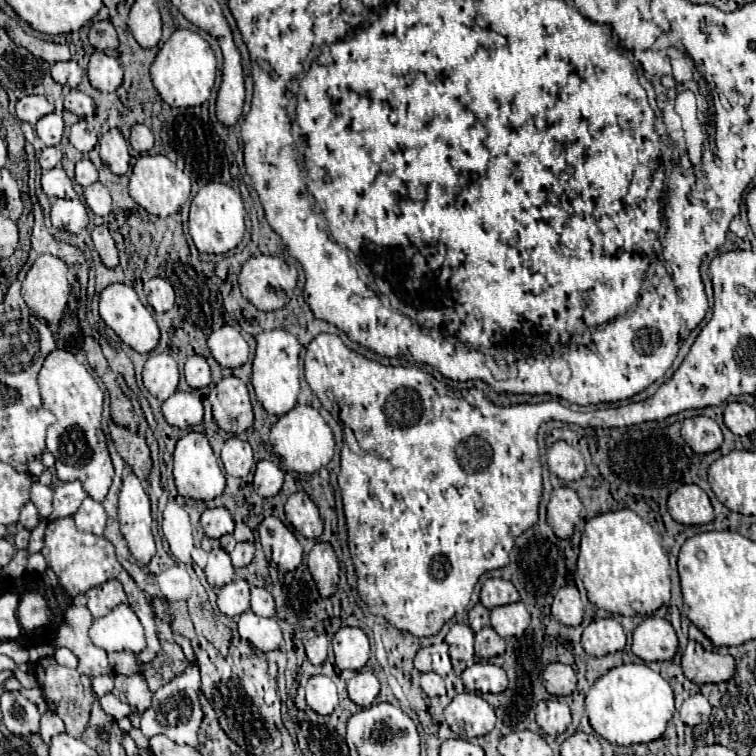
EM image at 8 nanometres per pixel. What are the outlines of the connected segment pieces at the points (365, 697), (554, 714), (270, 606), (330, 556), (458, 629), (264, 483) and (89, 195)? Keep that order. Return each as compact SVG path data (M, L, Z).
M360 670L348 682L348 696L362 708L368 708L380 692L380 682L370 670Z
M550 698L550 700L542 700L538 706L536 706L536 722L538 726L550 734L550 736L556 736L556 734L562 734L568 724L570 724L570 708L566 702L558 700L558 698Z
M252 586L252 612L258 616L274 616L274 598L266 588Z
M316 542L308 554L308 568L322 596L332 596L338 586L338 558L328 542Z
M454 624L446 636L446 644L450 646L450 658L454 662L474 662L474 632L468 624Z
M260 460L256 464L256 474L254 474L254 490L268 498L276 496L284 484L284 472L270 460Z
M94 182L92 186L86 188L84 192L86 204L90 206L90 210L98 216L108 216L110 214L110 206L112 206L112 198L108 188L102 182Z

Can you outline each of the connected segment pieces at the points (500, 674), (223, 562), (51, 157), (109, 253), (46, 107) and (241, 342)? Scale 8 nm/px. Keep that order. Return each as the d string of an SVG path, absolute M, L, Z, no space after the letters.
M476 662L474 666L466 668L462 672L462 682L468 690L476 690L476 692L504 692L508 686L508 678L506 672L500 666L494 664L482 664Z
M214 548L208 554L208 564L204 568L204 574L206 574L208 584L214 588L226 586L228 582L234 580L234 566L224 548Z
M52 146L52 148L44 148L42 152L40 152L40 158L38 158L38 162L40 162L40 166L44 168L44 170L50 170L50 168L54 168L56 164L60 164L60 160L62 160L62 148L60 146Z
M102 224L102 226L96 226L92 230L92 242L102 258L102 262L108 266L108 268L116 268L118 266L118 248L114 244L114 238L110 236L108 228Z
M24 96L16 104L16 116L32 126L50 112L54 112L54 106L44 96Z
M222 326L212 332L208 338L208 346L218 364L228 368L238 368L248 360L248 344L244 336L234 326Z

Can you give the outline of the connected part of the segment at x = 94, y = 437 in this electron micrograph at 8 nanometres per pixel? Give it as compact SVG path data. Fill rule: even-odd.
M54 350L48 354L38 382L44 406L56 416L56 422L48 428L46 434L46 448L56 458L56 476L62 482L80 480L88 496L96 502L102 502L114 478L114 466L108 454L106 436L100 428L104 392L88 368L66 350Z

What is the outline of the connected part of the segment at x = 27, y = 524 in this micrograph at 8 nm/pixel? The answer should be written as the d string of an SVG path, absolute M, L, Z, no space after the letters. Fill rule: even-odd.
M30 502L28 506L24 506L24 510L20 512L20 524L26 528L26 530L34 530L40 522L40 516L36 512L36 506Z

